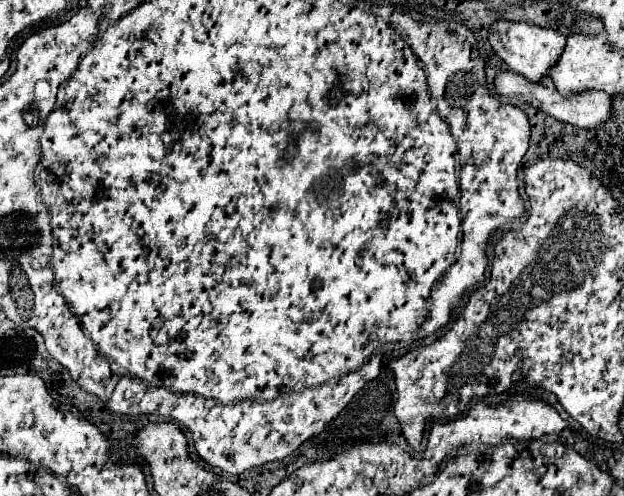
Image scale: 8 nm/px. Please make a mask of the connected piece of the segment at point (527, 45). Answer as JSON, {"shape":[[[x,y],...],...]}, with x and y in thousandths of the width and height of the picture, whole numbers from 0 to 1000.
{"shape":[[[798,42],[798,46],[792,46],[788,67],[785,67],[785,91],[801,111],[801,119],[808,119],[814,127],[814,135],[824,147],[840,151],[849,163],[865,163],[869,155],[878,151],[878,139],[885,139],[888,123],[894,123],[894,115],[901,111],[907,75],[888,58],[859,54],[849,46]]]}

